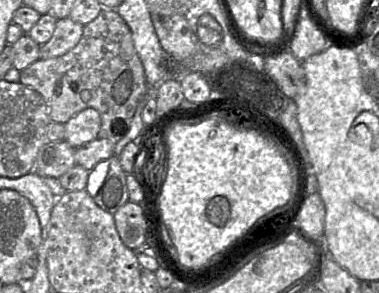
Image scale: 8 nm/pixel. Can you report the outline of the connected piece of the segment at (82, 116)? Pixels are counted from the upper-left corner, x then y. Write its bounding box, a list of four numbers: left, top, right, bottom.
[64,108,101,148]

